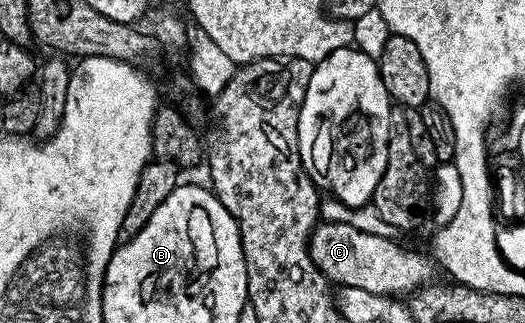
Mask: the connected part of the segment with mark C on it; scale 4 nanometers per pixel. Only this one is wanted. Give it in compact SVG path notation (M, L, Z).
M320 222L308 237L308 253L314 266L318 266L320 273L333 285L400 298L404 296L403 292L412 294L431 285L432 275L438 268L427 255L410 252L398 244L395 239L366 234L352 225Z

